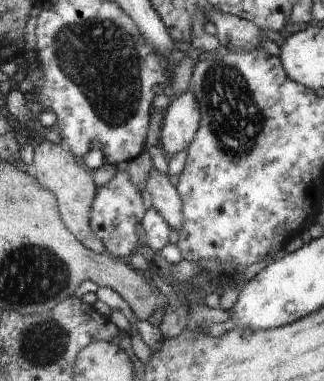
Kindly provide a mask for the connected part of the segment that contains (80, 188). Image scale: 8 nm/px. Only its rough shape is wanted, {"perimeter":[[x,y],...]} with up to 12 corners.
{"perimeter":[[42,141],[33,166],[57,195],[65,226],[87,249],[104,254],[92,229],[96,187],[84,163]]}

